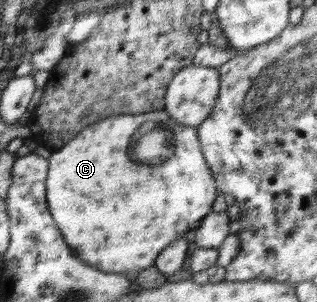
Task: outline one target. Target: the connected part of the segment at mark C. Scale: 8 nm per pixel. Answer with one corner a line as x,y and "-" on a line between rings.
165,110
98,121
47,159
46,198
51,216
72,252
102,272
126,274
152,266
162,250
195,228
219,194
216,180
200,152
197,129
178,124

